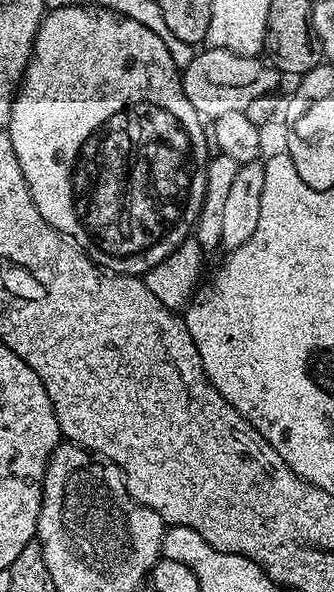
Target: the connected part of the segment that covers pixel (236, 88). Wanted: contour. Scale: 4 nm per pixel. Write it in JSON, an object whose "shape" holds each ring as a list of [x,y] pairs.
{"shape":[[[216,47],[200,50],[181,71],[183,92],[185,97],[189,97],[189,105],[193,105],[197,114],[207,121],[213,121],[225,113],[246,111],[249,101],[272,94],[279,79],[280,72],[262,58],[238,55]]]}

